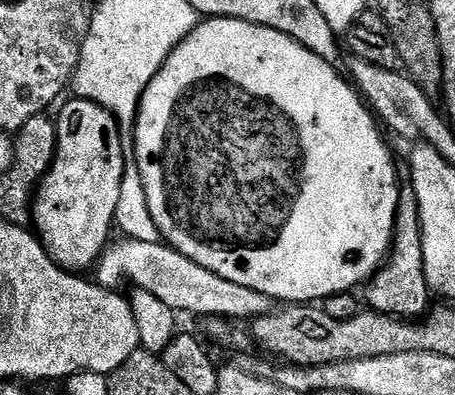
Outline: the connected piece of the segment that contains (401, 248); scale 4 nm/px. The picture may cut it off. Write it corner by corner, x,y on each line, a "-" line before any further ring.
403,169
398,172
398,176
403,186
399,188
399,204
395,214
395,232
391,238
391,249
387,252
386,259
383,260
383,266
371,276
366,284
365,303
370,310
379,315
394,315
408,321
418,321
432,310
433,296
427,288
423,269
419,206
413,189
407,185
411,182
411,172

